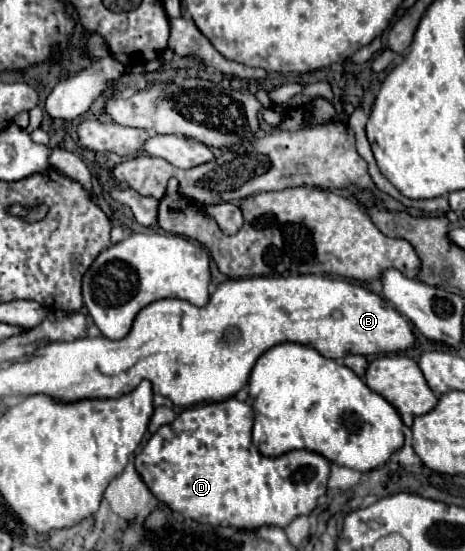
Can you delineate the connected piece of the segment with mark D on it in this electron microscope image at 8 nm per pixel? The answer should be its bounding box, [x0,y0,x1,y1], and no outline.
[135,397,329,529]

